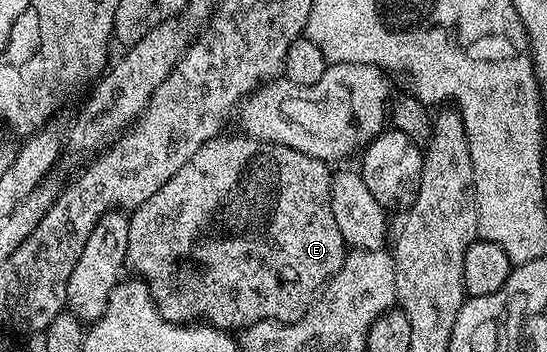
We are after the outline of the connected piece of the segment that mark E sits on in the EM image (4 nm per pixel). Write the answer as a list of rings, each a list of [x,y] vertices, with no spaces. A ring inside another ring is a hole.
[[[220,137],[205,141],[149,201],[134,208],[129,215],[129,249],[127,261],[132,271],[142,282],[147,284],[155,305],[169,321],[180,325],[191,325],[198,321],[203,325],[218,327],[220,331],[239,333],[266,319],[277,323],[296,323],[315,304],[319,292],[326,287],[328,281],[341,269],[343,260],[349,254],[349,248],[343,242],[341,229],[337,229],[337,220],[331,208],[331,177],[332,168],[317,157],[309,157],[305,153],[297,153],[297,149],[289,149],[285,145],[263,143],[259,139],[238,137],[227,139]]]

